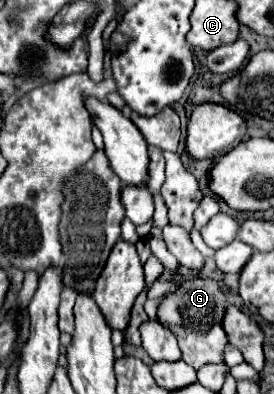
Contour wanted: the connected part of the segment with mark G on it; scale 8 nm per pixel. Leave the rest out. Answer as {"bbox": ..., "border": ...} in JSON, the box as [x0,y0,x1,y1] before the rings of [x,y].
{"bbox":[158,276,228,370],"border":[[[196,276],[176,278],[178,290],[166,292],[158,304],[158,322],[168,326],[168,330],[178,338],[182,360],[196,370],[204,364],[224,360],[224,350],[228,346],[228,336],[222,328],[222,318],[226,312],[226,292],[218,280]]]}

